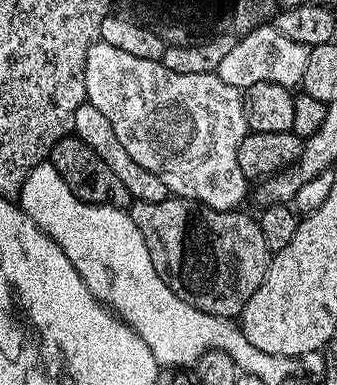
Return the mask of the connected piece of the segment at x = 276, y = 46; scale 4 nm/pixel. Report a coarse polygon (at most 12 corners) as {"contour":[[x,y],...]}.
{"contour":[[273,24],[235,41],[216,71],[244,91],[297,87],[309,49]]}

